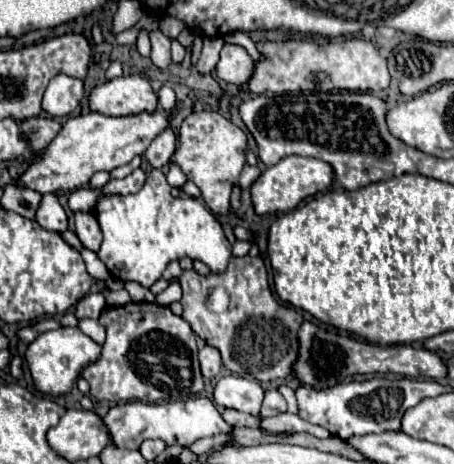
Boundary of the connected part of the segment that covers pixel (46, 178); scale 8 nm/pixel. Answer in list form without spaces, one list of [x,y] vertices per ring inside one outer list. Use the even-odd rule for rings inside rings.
[[[159,110],[153,114],[141,112],[135,116],[119,116],[119,118],[105,116],[99,112],[89,112],[83,116],[69,118],[55,136],[55,140],[47,148],[33,154],[25,172],[17,178],[17,184],[35,190],[39,194],[65,196],[77,188],[87,186],[89,178],[95,172],[101,170],[111,172],[117,166],[129,164],[133,156],[143,154],[149,148],[151,140],[167,126],[169,126],[167,114],[161,114]]]

